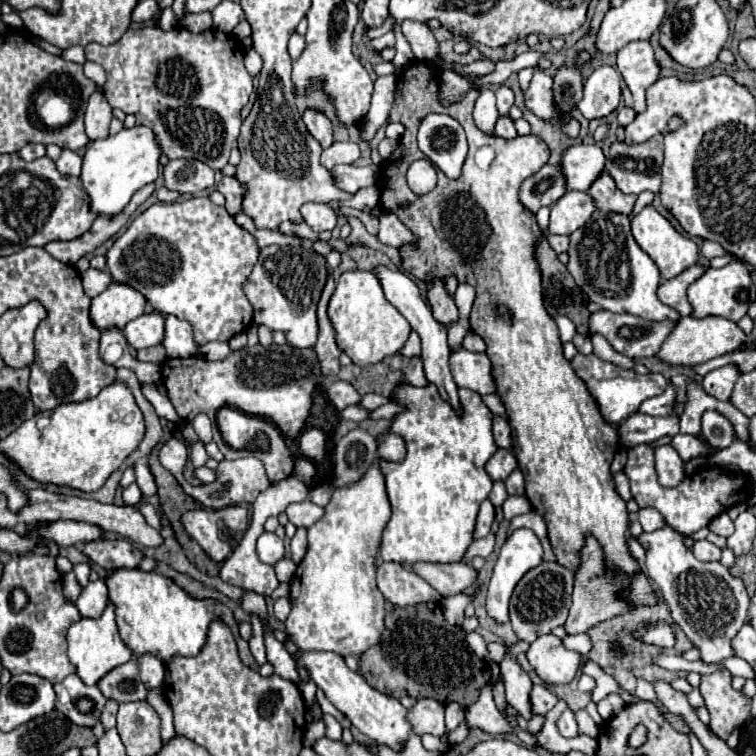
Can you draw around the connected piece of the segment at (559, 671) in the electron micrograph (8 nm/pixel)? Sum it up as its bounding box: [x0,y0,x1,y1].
[526,634,582,684]

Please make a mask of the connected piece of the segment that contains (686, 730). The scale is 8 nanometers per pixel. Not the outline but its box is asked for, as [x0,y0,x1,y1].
[662,712,692,734]

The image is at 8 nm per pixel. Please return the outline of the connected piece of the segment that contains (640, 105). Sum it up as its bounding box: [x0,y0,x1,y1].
[618,42,658,114]

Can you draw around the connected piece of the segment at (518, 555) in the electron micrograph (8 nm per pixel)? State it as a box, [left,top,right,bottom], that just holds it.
[486,528,542,624]

